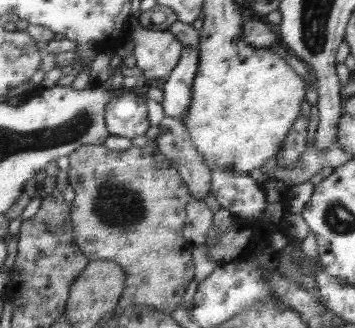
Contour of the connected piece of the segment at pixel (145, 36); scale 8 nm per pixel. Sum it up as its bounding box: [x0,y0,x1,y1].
[133,26,184,78]

